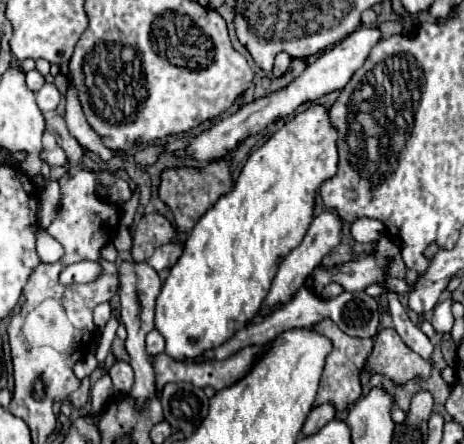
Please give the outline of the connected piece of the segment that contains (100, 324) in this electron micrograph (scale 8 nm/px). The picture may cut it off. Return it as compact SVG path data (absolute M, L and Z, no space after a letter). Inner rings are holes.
M103 303L103 305L97 305L97 307L95 307L95 311L93 311L93 321L95 321L95 325L97 325L99 331L103 331L103 327L105 327L107 321L109 321L109 317L111 317L111 307L109 307L109 303Z

